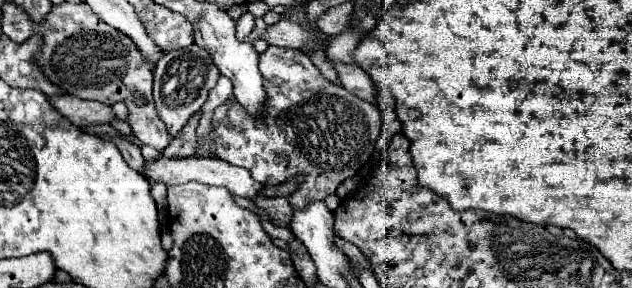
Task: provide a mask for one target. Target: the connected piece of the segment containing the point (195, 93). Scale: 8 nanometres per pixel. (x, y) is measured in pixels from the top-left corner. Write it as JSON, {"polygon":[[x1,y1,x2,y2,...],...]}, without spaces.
{"polygon":[[192,44,188,48,174,50,174,52,166,52,156,62,154,102,156,102,158,116,166,124,172,138,184,128,188,118,202,108,202,104,208,98,208,92,216,86,218,76,220,76,220,72,214,66,214,62,210,60,210,54,204,48,198,48,196,44]]}

